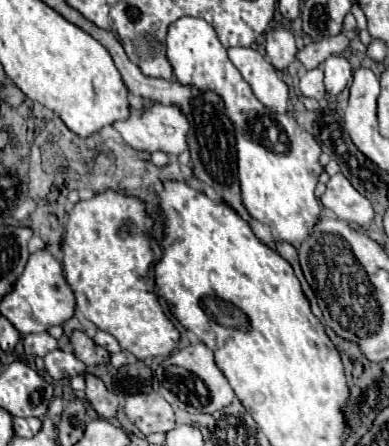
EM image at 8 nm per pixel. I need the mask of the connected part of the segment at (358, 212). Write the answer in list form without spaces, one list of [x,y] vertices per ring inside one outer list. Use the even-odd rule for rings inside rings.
[[[343,173],[329,179],[321,203],[331,209],[339,219],[355,225],[367,225],[373,221],[373,207],[367,197],[363,197]]]

